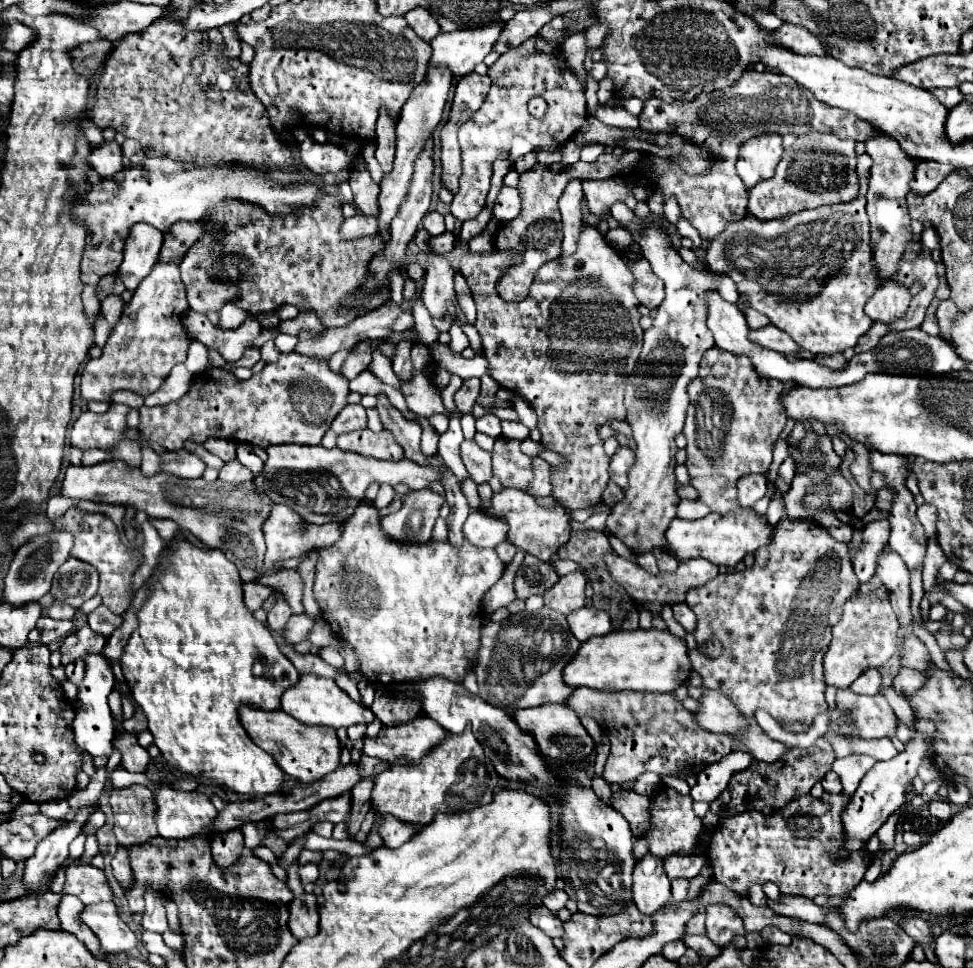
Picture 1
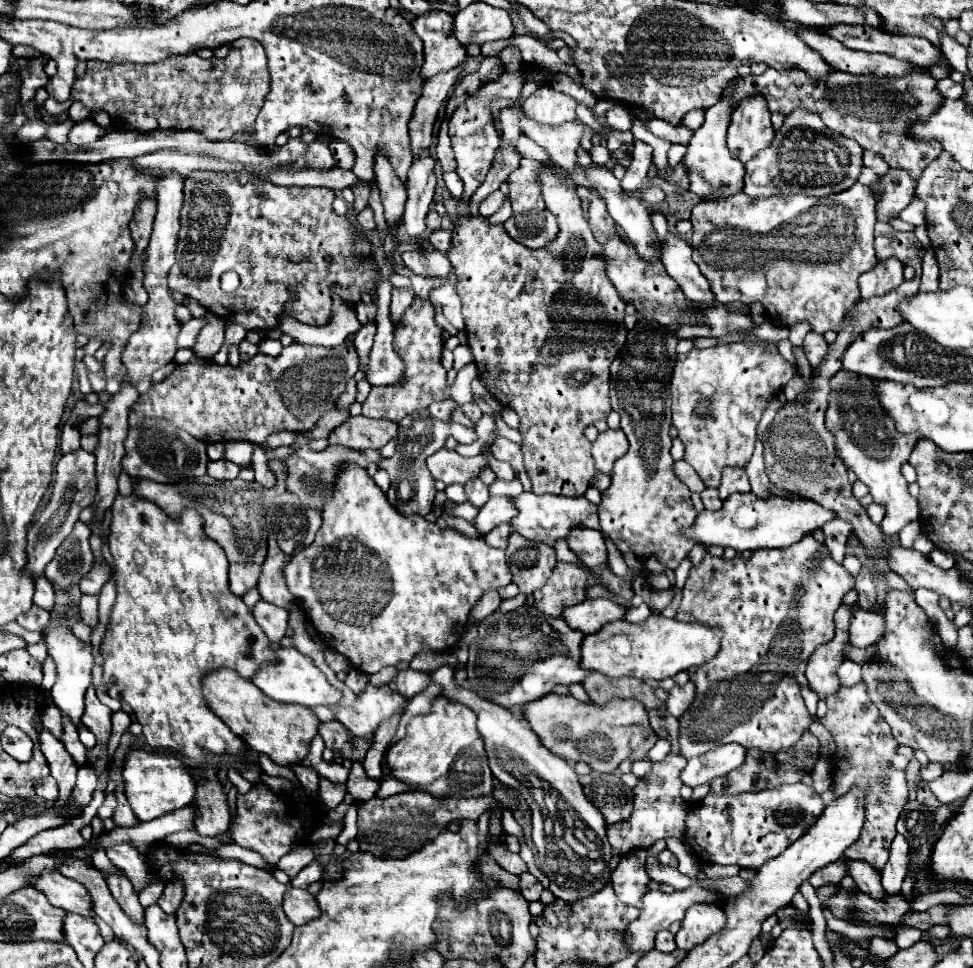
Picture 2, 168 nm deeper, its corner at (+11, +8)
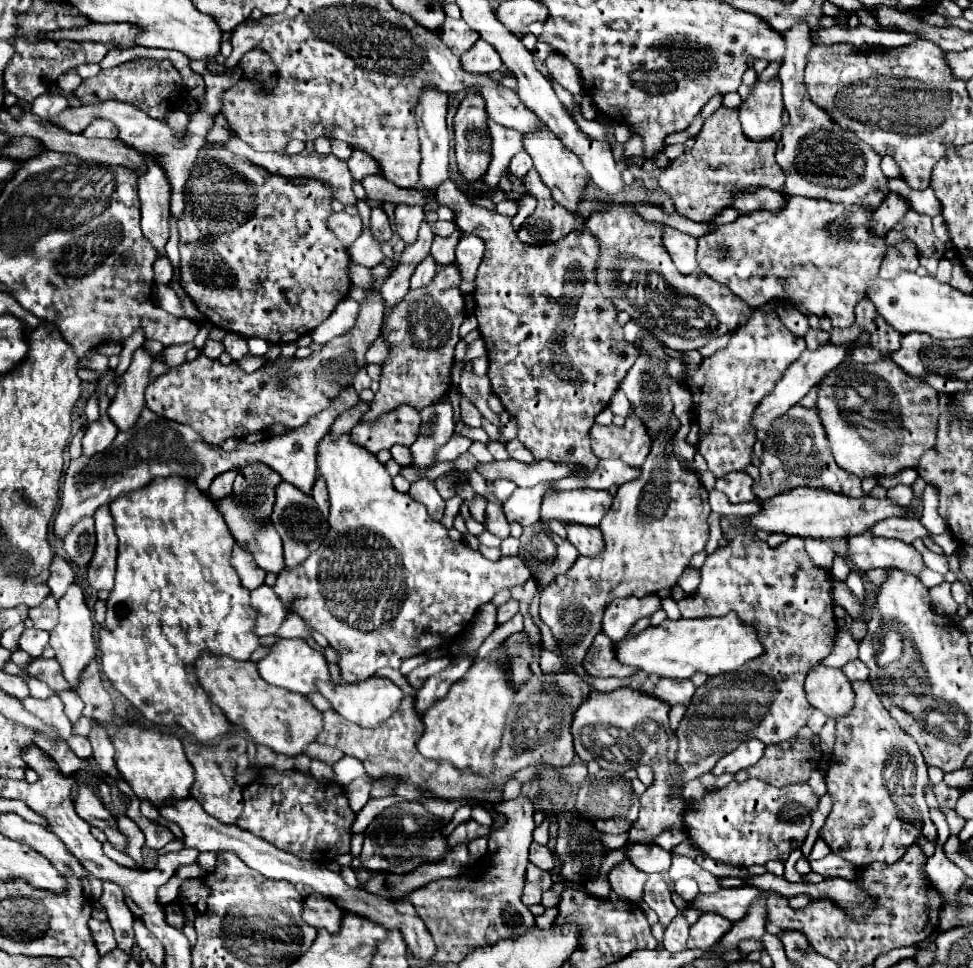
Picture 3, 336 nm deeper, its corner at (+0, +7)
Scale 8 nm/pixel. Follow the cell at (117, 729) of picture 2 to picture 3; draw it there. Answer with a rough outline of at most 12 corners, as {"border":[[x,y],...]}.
{"border":[[108,841],[104,853],[116,863],[130,869],[136,863],[130,856],[116,850]]}

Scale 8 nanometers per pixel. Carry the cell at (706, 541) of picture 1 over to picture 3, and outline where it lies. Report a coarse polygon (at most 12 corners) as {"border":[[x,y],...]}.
{"border":[[794,488],[762,504],[756,530],[844,538],[914,510],[890,498]]}

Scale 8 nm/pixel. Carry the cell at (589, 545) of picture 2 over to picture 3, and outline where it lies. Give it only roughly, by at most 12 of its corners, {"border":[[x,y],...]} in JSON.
{"border":[[566,524],[568,540],[584,556],[604,550],[600,528]]}

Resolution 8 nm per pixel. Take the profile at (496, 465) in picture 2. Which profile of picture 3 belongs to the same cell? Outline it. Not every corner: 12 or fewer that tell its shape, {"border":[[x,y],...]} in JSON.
{"border":[[550,484],[516,488],[504,502],[508,522],[540,522]]}

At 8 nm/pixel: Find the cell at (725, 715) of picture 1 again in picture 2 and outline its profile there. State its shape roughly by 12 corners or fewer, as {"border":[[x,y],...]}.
{"border":[[695,683],[675,685],[667,709],[681,717],[695,701]]}

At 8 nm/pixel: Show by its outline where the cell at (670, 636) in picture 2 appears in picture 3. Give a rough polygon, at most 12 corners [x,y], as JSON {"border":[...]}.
{"border":[[736,614],[664,620],[618,642],[668,678],[736,672],[764,652]]}

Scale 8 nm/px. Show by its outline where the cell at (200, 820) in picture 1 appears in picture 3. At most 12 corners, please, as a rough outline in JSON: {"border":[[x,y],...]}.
{"border":[[116,728],[116,768],[154,806],[190,796],[178,736]]}

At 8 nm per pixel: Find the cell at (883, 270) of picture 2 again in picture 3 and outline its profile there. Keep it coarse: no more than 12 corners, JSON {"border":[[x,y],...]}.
{"border":[[912,240],[888,246],[880,276],[916,270],[918,248]]}

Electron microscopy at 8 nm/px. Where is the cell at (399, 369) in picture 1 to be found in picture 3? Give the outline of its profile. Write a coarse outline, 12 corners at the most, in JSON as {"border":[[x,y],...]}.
{"border":[[432,256],[416,266],[410,288],[428,286],[438,270]]}

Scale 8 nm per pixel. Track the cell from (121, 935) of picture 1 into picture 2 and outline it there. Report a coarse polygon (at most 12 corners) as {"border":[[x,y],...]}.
{"border":[[47,873],[31,885],[55,907],[93,919],[85,887],[61,873]]}

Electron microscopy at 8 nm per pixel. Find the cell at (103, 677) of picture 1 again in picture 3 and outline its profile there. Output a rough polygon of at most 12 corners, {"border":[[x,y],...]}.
{"border":[[74,582],[50,646],[70,686],[96,656],[92,614]]}

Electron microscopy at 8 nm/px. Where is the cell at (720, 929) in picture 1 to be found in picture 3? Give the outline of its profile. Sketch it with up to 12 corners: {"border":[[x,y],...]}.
{"border":[[718,914],[690,928],[688,948],[712,948],[732,928]]}

